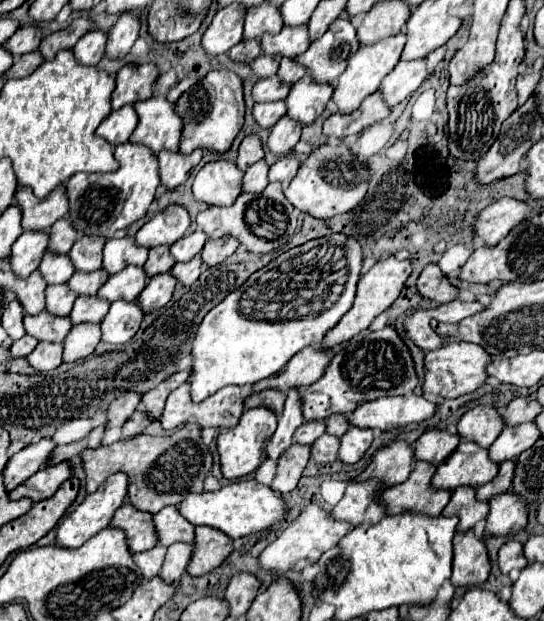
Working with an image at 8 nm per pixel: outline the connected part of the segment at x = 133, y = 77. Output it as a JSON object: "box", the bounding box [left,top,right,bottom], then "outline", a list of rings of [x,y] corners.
{"box":[112,64,158,110],"outline":[[[126,64],[116,74],[116,88],[112,92],[112,110],[120,110],[126,104],[136,104],[152,96],[152,84],[158,76],[154,64]]]}

